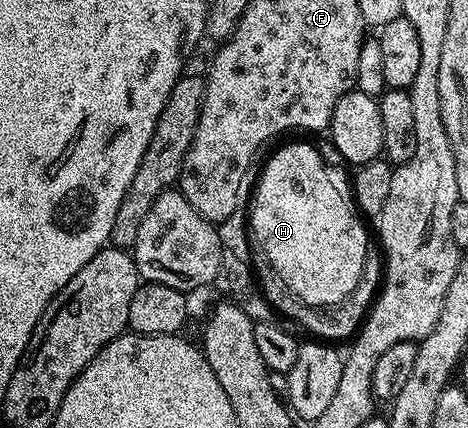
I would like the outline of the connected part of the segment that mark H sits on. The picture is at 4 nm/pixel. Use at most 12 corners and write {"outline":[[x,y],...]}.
{"outline":[[314,144],[283,145],[251,201],[262,256],[320,307],[369,248]]}

